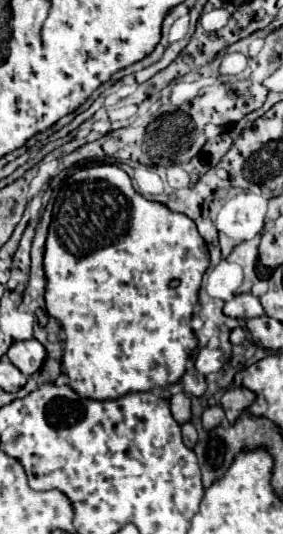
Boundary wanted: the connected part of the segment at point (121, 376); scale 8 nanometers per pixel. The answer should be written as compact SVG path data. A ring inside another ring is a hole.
M92 165L92 167L76 169L74 173L70 173L66 181L62 183L62 189L54 203L54 215L48 229L46 253L44 253L44 269L46 269L46 281L48 281L46 283L46 311L60 321L66 333L62 365L64 365L64 373L70 377L70 387L78 391L82 397L98 399L98 401L112 401L132 391L152 391L154 387L170 387L178 383L186 371L188 351L194 351L198 345L190 329L190 319L192 319L194 305L198 301L198 289L202 283L202 275L208 269L208 263L210 263L210 255L208 255L204 239L198 235L194 221L182 213L172 213L164 205L148 201L142 195L138 195L132 187L128 173L122 171L118 165ZM172 279L180 281L176 289L168 285Z

